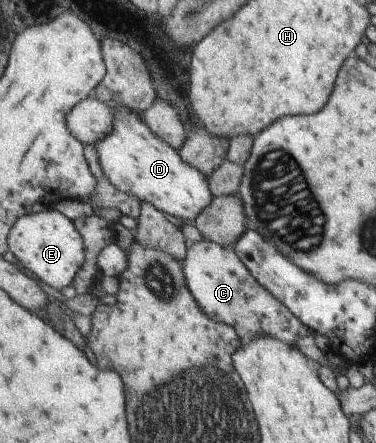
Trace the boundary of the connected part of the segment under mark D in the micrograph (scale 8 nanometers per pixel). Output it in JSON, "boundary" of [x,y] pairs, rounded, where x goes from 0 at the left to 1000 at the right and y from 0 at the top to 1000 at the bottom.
{"boundary":[[[306,242],[301,296],[290,305],[279,305],[279,314],[253,323],[250,330],[258,336],[258,345],[263,345],[263,363],[269,363],[274,391],[327,436],[348,436],[348,440],[359,440],[375,454],[391,454],[391,458],[412,463],[428,476],[449,481],[449,485],[468,485],[476,494],[492,499],[521,499],[566,458],[572,445],[559,422],[559,404],[545,400],[543,388],[532,379],[513,377],[513,372],[503,377],[503,368],[492,368],[492,359],[481,354],[481,345],[471,341],[471,334],[452,323],[439,323],[439,316],[428,314],[428,307],[420,307],[394,284],[380,271],[378,255],[351,251],[343,242]]]}

